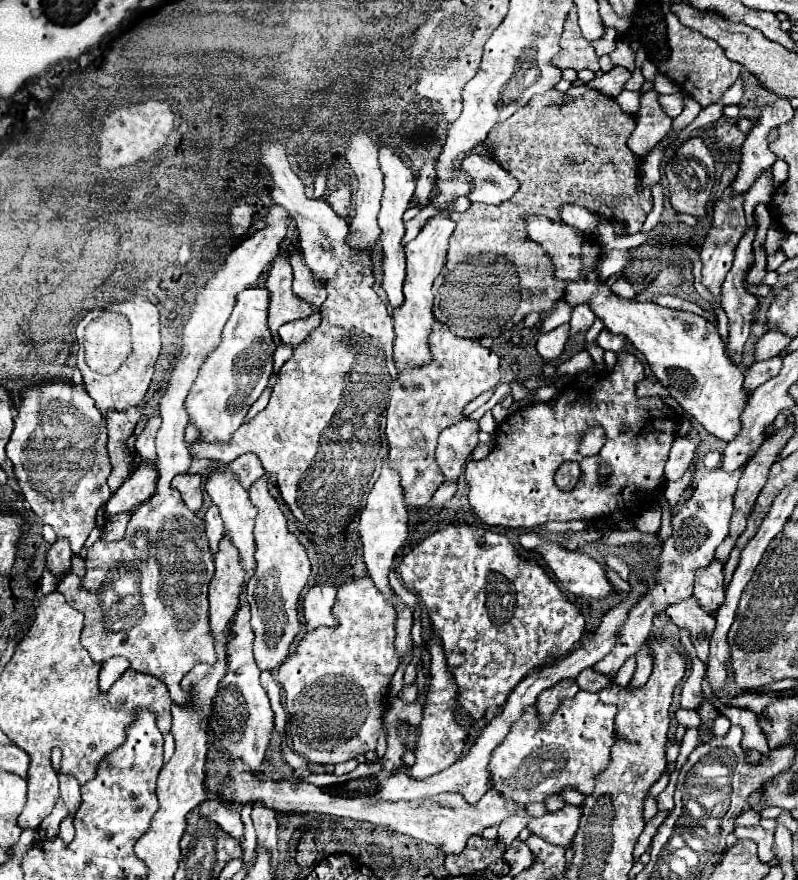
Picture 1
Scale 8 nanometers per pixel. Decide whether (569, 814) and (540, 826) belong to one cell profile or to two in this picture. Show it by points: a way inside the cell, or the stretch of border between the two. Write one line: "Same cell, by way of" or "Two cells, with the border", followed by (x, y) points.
Same cell, by way of (565, 821), (539, 823)

